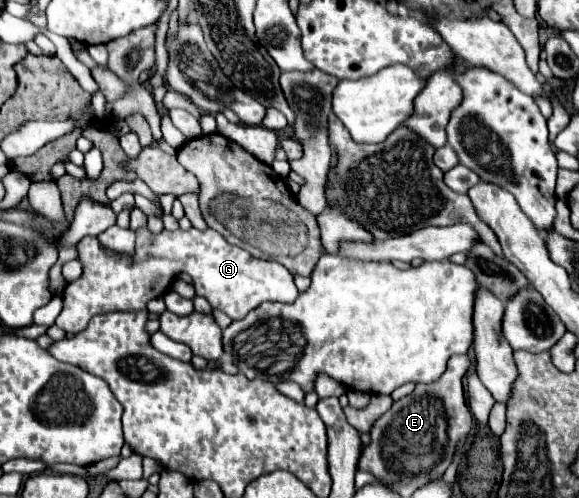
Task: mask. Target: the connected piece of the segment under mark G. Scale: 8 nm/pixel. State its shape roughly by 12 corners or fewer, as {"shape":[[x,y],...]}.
{"shape":[[212,228],[136,230],[134,254],[90,236],[56,326],[144,310],[182,272],[232,320],[294,302],[282,264]]}

